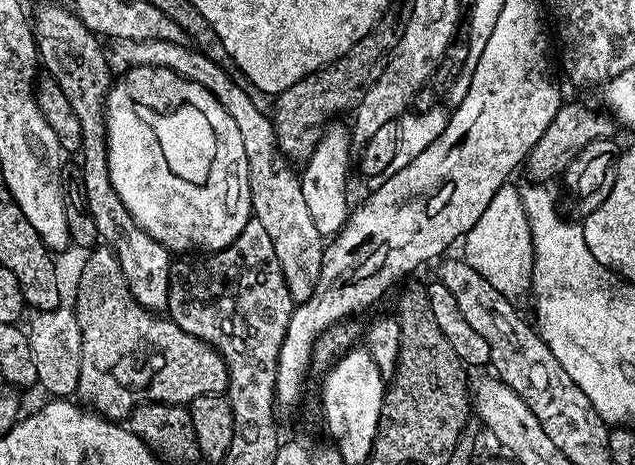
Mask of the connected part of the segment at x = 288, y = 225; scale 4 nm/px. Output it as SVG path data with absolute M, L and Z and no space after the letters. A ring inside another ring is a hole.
M136 41L127 49L130 49L126 57L131 66L157 65L159 69L170 69L190 81L200 83L212 96L218 98L224 111L228 111L228 115L236 119L236 127L240 127L240 139L244 139L244 153L248 155L250 208L253 220L264 223L264 231L268 231L269 237L272 238L276 247L276 259L280 263L280 271L284 275L290 298L296 303L306 301L312 295L312 291L316 291L316 283L320 279L324 238L320 231L316 231L316 223L312 223L308 203L304 203L299 174L278 150L278 140L271 118L259 111L256 103L252 103L252 99L246 93L245 84L237 85L234 82L235 78L228 71L224 71L224 67L212 63L212 59L208 59L206 54L198 52L189 44Z

